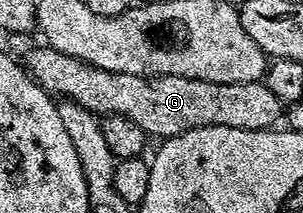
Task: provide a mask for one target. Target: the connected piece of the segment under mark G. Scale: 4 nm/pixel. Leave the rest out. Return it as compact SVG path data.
M49 45L34 47L24 58L24 66L31 79L50 93L51 96L71 99L76 101L84 110L95 117L107 115L119 115L126 117L128 121L136 121L140 129L147 136L158 135L159 140L170 139L173 135L184 133L188 129L197 127L211 127L212 125L224 125L232 129L248 129L249 131L265 131L273 128L278 118L283 118L284 105L268 89L265 81L257 83L213 83L212 81L200 81L189 79L179 75L160 75L146 78L132 73L112 73L108 69L96 69L87 63L81 63L76 57L68 57L68 53L60 53L58 49L52 49Z

